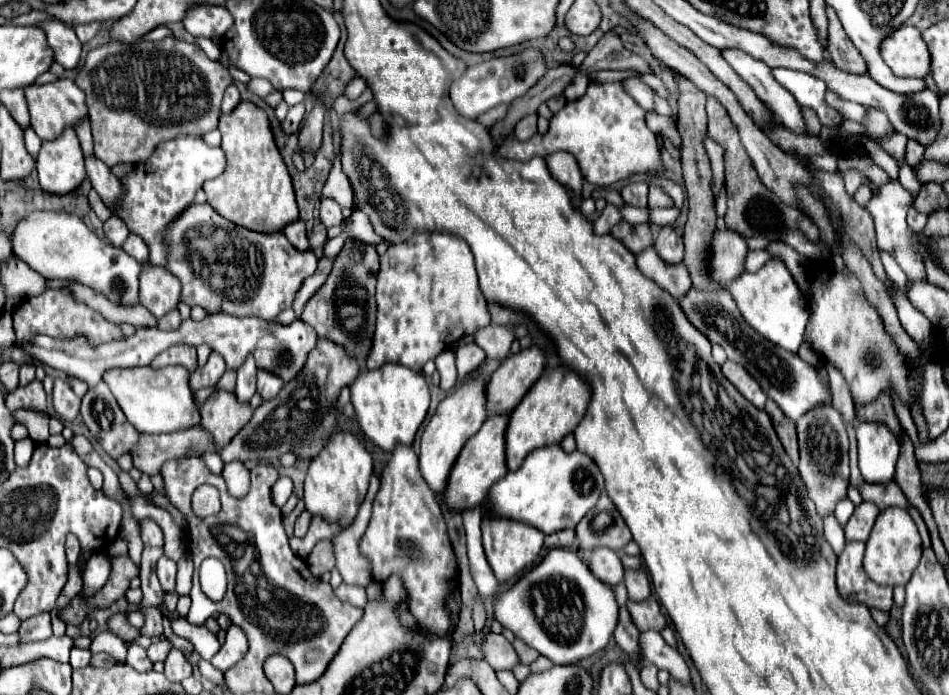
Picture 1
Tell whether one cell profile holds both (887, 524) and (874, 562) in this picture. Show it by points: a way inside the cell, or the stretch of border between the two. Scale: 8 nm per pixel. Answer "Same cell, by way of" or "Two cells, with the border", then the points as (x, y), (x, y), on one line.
Same cell, by way of (872, 551)

